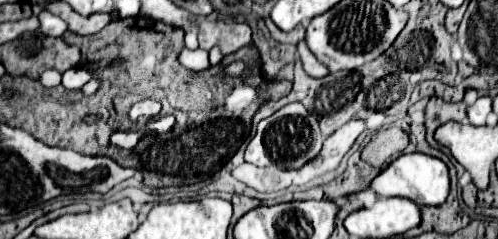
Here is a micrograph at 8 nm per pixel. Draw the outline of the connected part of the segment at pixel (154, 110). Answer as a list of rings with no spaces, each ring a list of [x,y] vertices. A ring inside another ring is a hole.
[[[141,100],[131,106],[129,120],[133,124],[145,124],[147,120],[155,118],[159,114],[159,110],[161,110],[161,104],[157,100]]]

